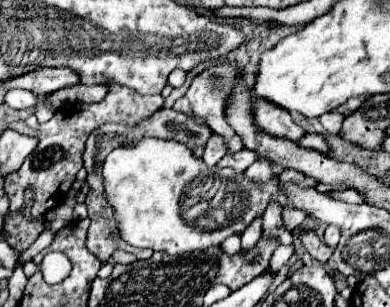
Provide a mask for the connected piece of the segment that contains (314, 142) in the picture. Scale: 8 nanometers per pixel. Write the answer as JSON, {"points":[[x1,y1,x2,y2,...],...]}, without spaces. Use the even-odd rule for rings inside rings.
{"points":[[316,133,306,135,306,137,304,137,304,139,300,139,298,143,300,143,302,147,316,149,316,151,320,151,320,153,328,153,328,143,326,143,326,139,324,139,322,135,316,135]]}

